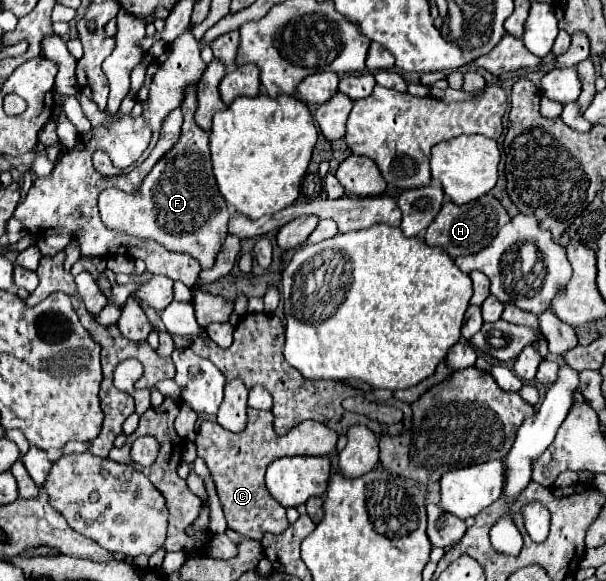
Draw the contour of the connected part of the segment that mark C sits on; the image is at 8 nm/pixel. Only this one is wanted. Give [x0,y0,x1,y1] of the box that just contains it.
[195,409,339,541]

